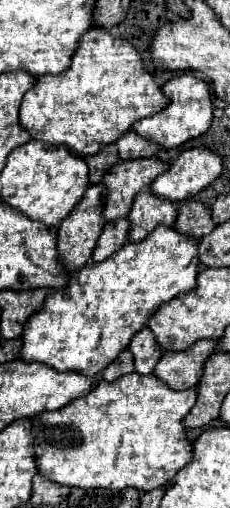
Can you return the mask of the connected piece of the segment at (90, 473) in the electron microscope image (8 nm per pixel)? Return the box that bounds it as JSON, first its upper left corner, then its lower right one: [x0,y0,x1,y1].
[34,373,196,491]

